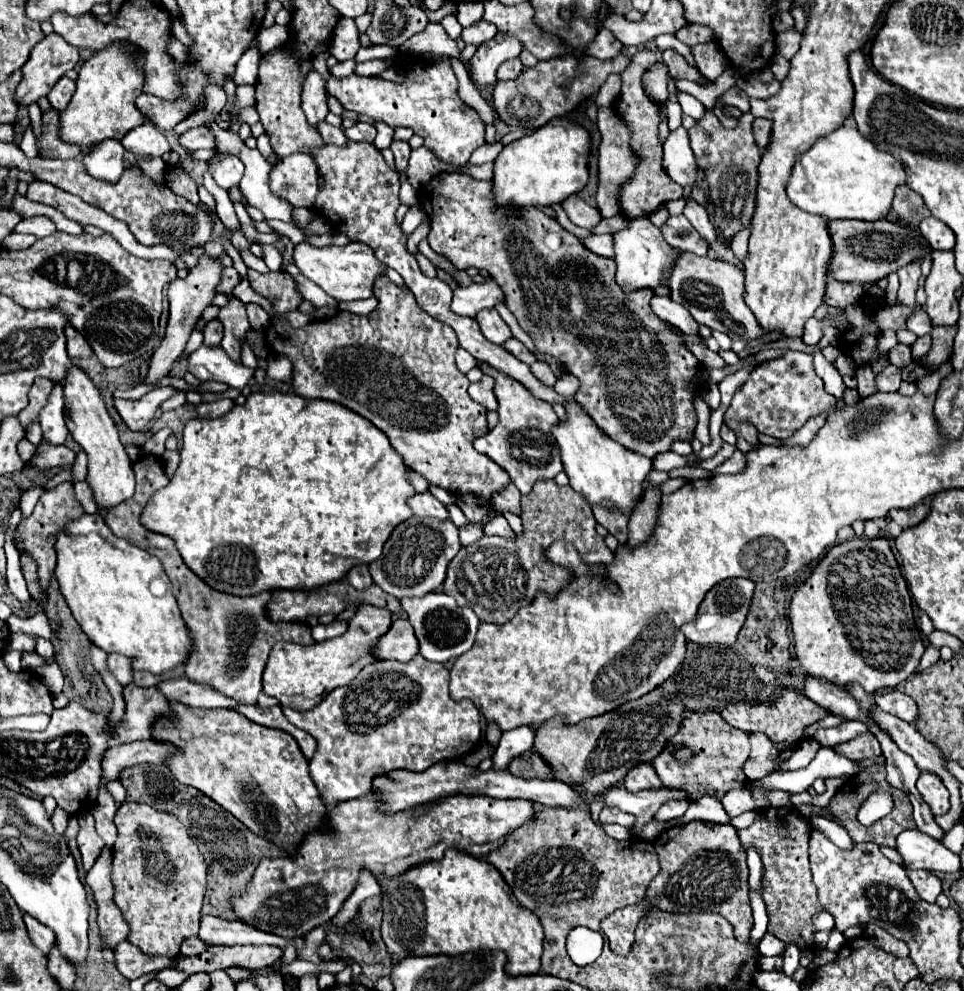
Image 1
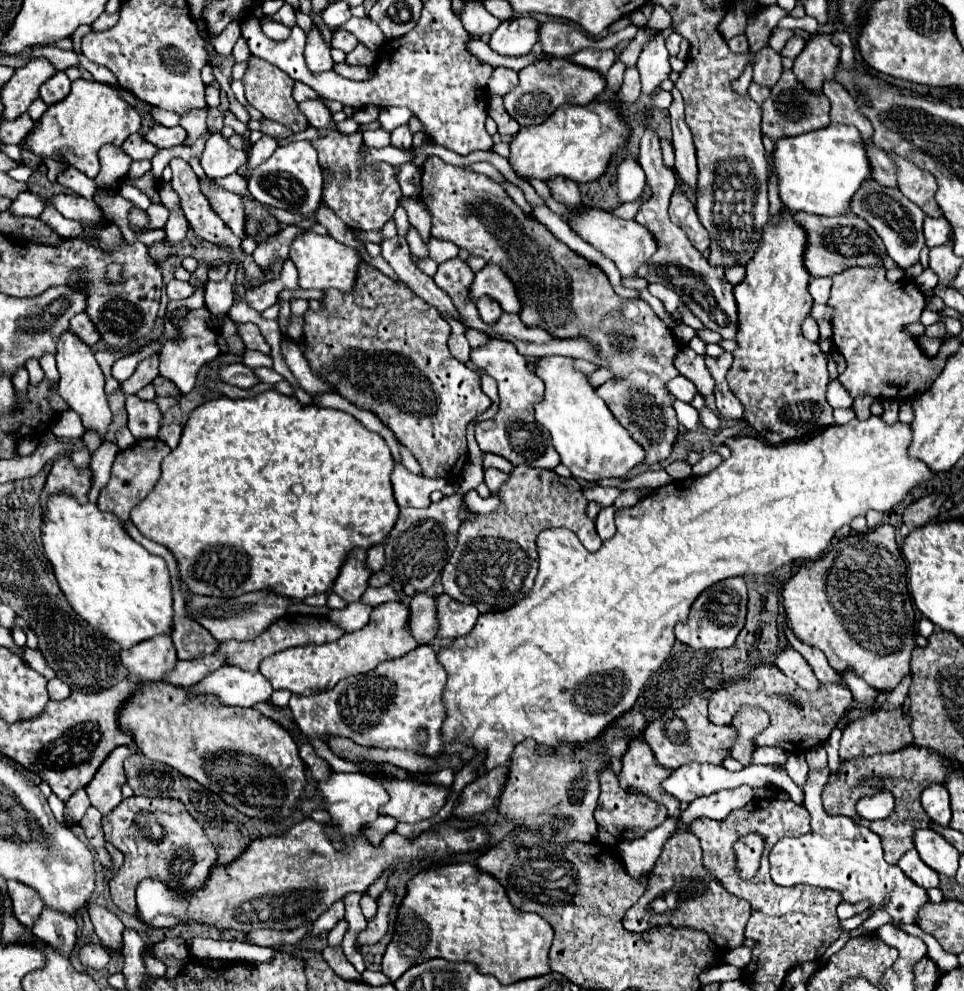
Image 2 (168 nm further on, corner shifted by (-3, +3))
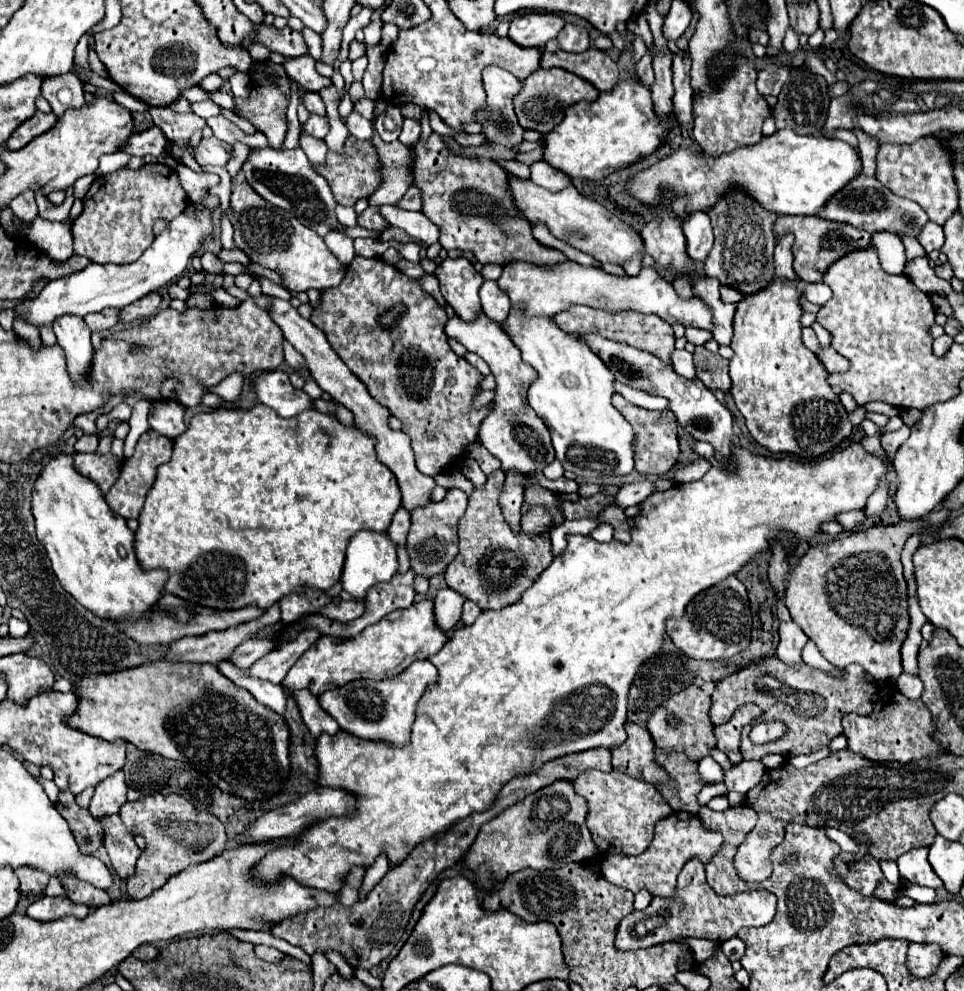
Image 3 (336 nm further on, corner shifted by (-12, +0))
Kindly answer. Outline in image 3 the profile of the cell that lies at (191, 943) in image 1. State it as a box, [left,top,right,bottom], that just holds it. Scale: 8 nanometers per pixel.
[133,945,159,961]

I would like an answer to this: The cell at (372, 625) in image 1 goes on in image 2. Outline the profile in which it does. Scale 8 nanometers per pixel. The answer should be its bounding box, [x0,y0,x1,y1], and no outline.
[260,602,420,696]

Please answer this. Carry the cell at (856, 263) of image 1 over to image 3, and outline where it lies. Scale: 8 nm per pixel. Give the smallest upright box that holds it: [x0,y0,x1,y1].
[775,215,871,283]

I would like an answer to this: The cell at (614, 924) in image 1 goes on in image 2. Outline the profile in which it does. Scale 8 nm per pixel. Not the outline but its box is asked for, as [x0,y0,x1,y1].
[624,832,750,948]

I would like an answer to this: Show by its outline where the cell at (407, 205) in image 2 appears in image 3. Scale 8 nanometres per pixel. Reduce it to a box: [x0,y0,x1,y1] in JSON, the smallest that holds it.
[369,135,415,205]

